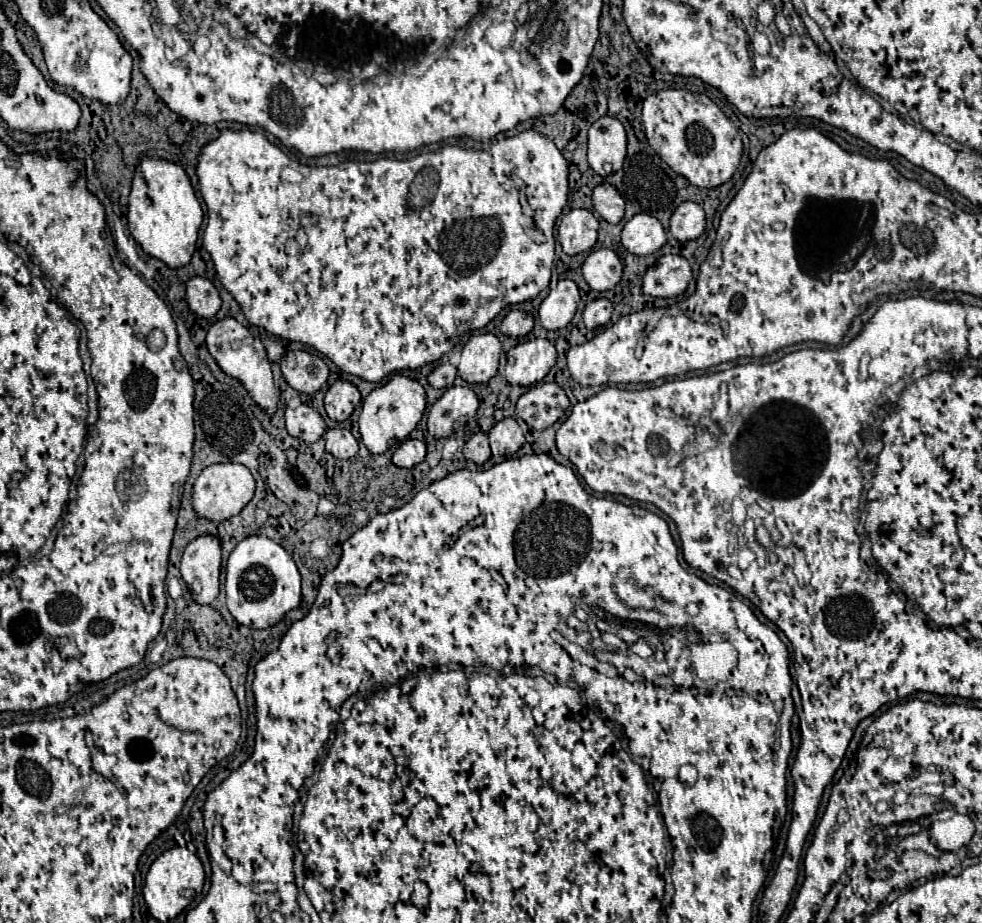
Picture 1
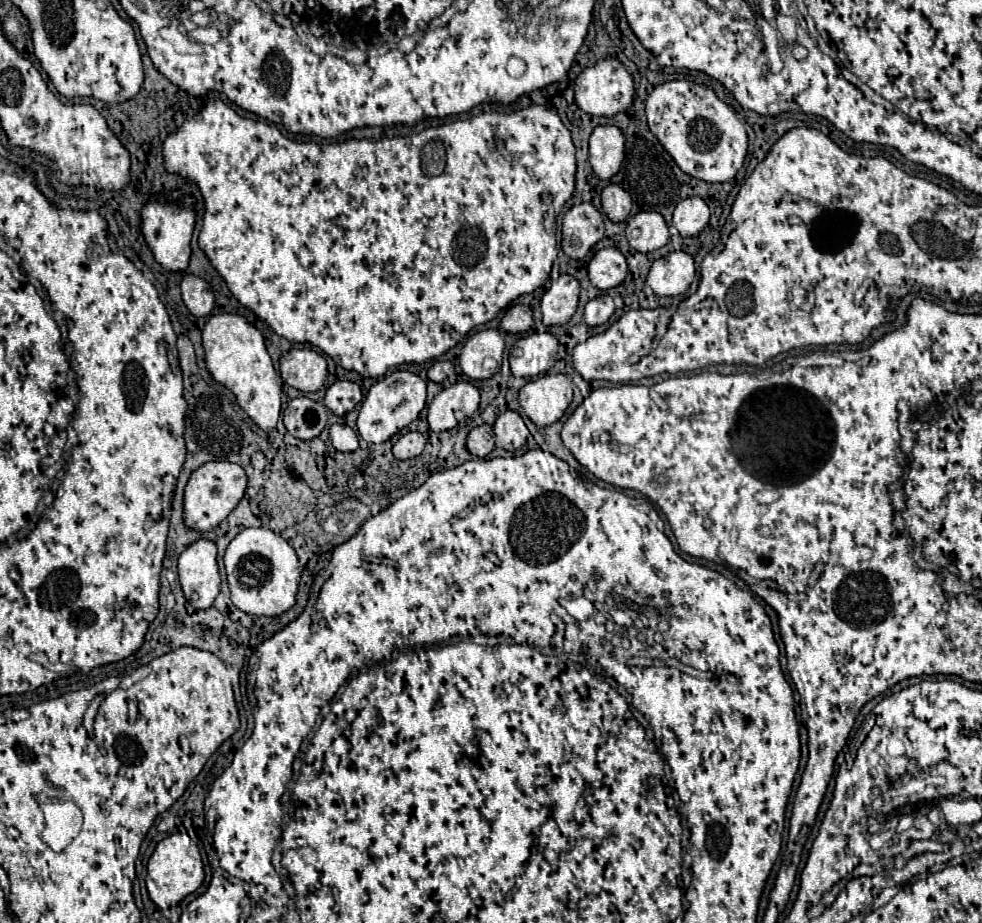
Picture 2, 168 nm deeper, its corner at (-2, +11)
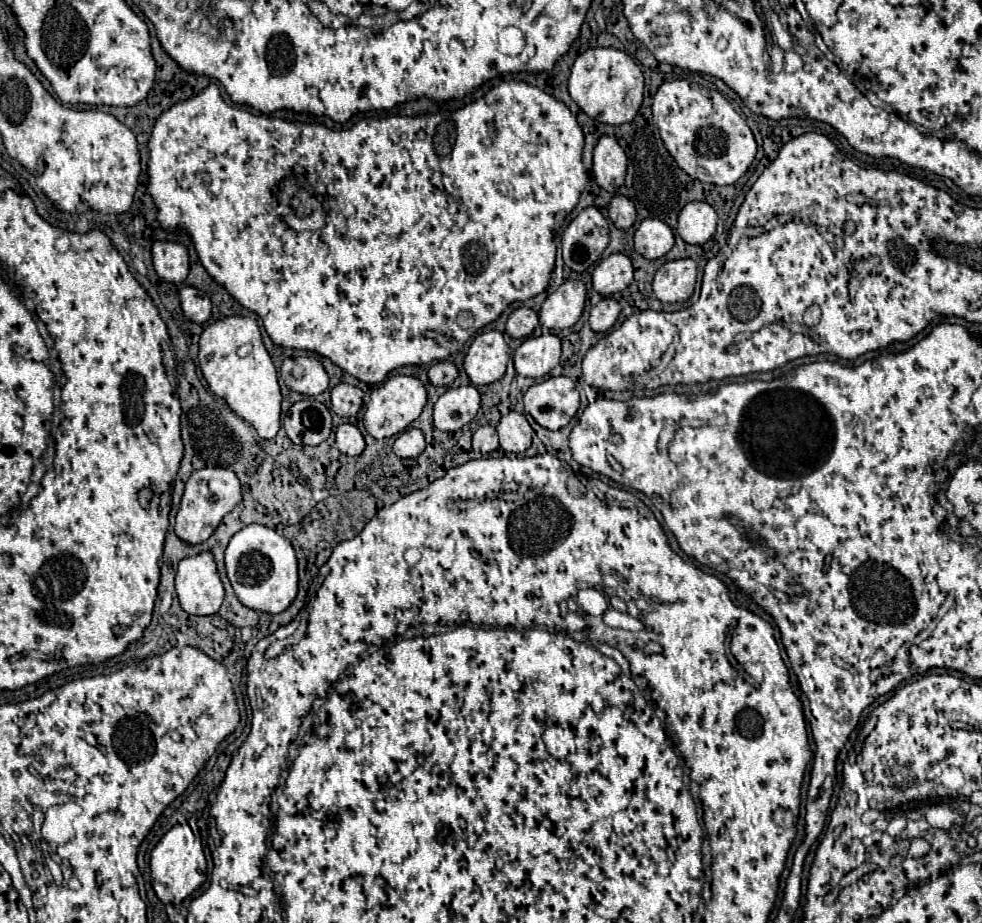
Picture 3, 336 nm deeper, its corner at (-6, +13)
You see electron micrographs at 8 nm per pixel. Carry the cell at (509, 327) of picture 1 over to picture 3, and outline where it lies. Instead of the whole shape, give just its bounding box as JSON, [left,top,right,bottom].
[507,307,539,337]

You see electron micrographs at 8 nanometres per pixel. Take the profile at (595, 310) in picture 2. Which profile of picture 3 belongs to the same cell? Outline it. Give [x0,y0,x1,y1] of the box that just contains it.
[589,297,621,333]

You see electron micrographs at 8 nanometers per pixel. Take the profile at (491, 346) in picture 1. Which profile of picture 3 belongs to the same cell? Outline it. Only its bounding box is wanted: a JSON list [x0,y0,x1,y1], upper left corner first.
[465,331,509,385]

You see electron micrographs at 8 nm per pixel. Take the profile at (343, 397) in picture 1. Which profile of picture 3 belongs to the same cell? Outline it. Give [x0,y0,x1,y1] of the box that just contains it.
[331,383,363,417]

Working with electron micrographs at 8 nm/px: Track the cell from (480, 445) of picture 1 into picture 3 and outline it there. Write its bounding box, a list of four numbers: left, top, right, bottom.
[473,425,499,455]

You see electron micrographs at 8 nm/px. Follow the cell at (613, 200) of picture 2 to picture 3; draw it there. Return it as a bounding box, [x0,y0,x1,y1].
[607,195,637,229]

